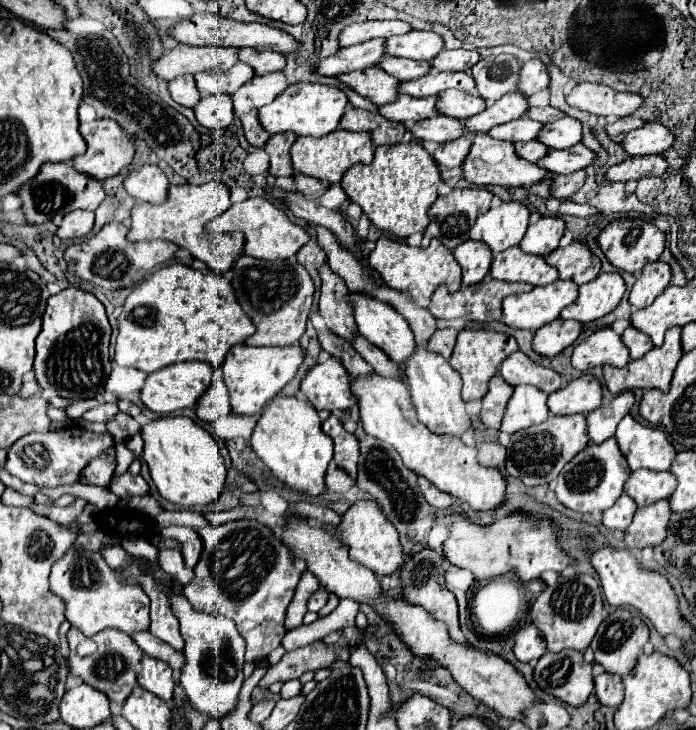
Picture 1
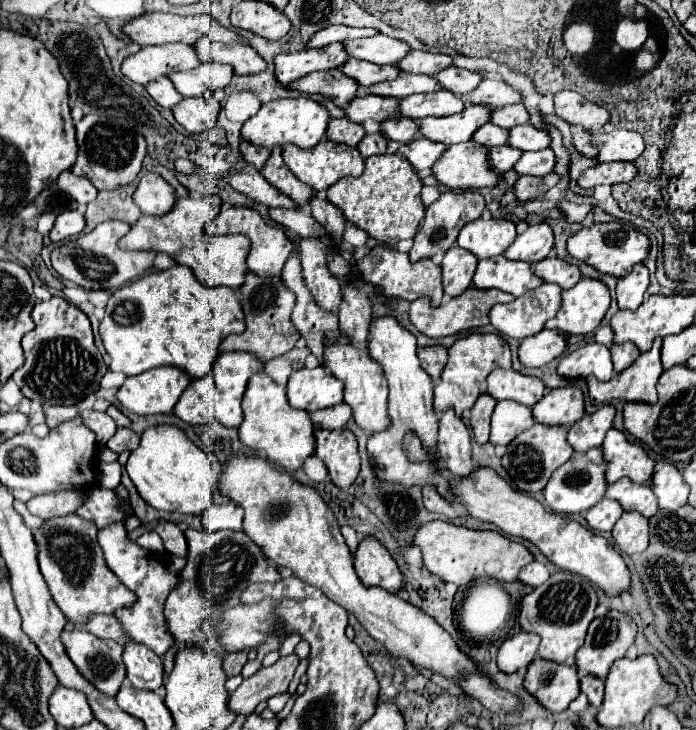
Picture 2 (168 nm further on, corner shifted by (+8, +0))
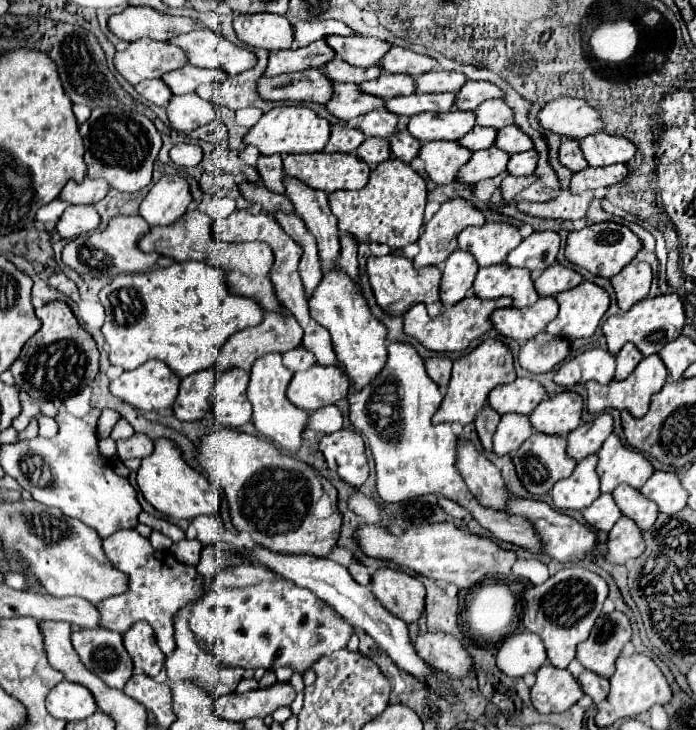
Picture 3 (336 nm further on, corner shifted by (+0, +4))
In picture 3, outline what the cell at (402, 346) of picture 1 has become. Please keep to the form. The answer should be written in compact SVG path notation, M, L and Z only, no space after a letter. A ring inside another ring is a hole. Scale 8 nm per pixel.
M391 342L387 364L375 376L375 380L357 394L347 396L349 402L349 420L357 432L369 440L377 468L377 492L385 502L403 502L423 494L441 494L453 502L467 508L473 518L493 532L495 538L515 544L531 554L543 554L543 540L525 516L509 516L505 512L493 512L489 508L479 508L479 502L473 500L467 484L455 468L455 442L449 424L433 426L431 418L437 412L443 394L439 386L427 376L423 360L411 344ZM393 400L397 412L377 412L373 406Z

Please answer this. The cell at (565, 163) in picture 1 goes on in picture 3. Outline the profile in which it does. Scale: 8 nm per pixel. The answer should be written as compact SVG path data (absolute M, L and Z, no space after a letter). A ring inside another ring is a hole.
M527 150L527 152L519 152L519 154L511 154L509 156L507 172L511 176L531 176L535 166L537 166L537 152L535 150Z

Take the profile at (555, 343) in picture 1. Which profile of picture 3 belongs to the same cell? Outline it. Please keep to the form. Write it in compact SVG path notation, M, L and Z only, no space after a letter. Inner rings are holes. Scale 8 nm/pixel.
M541 332L521 346L519 364L521 364L521 368L525 368L533 374L543 374L543 372L553 370L567 356L569 356L567 340Z

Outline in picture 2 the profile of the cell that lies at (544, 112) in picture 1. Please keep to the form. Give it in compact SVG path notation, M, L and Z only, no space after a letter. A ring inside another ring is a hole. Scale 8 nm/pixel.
M511 104L507 108L495 108L491 112L491 122L501 128L513 128L517 124L527 124L531 120L529 112L523 108L523 104Z

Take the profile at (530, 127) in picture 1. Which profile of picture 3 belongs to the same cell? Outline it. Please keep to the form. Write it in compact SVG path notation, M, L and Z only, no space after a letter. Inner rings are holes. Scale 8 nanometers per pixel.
M475 126L471 132L467 132L467 136L459 138L459 144L463 144L465 148L471 148L471 152L487 150L487 148L493 146L495 136L497 136L497 130L495 130L495 128Z

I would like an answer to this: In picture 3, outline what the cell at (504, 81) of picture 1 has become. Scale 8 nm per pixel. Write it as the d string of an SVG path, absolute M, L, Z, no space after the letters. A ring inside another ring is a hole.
M433 70L419 78L415 78L417 92L435 94L435 92L453 92L457 94L463 86L465 78L459 72L445 72L445 70Z

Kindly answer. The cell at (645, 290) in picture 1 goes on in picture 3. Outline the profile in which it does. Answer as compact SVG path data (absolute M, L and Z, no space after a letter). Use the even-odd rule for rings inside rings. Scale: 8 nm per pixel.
M631 262L627 268L623 268L619 274L611 278L611 284L615 288L617 306L621 312L627 312L633 304L647 298L651 288L651 266L645 262Z

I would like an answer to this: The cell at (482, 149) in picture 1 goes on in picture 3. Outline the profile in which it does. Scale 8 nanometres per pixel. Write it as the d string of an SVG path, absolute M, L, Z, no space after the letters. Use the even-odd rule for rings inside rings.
M425 142L419 150L419 158L425 162L425 172L435 184L451 184L455 180L455 174L467 160L471 158L471 152L457 142Z

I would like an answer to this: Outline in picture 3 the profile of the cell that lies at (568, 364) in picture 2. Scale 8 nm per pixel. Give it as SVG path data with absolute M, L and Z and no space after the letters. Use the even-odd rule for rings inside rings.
M591 348L569 362L565 362L553 376L553 382L565 388L573 388L575 384L585 384L589 380L597 380L599 384L609 384L615 372L615 358L601 348Z

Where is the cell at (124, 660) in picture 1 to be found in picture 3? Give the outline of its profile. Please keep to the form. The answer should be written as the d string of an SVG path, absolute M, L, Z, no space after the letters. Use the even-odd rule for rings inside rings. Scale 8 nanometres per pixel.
M105 628L79 630L71 634L71 644L77 650L81 662L105 680L111 688L123 690L131 678L133 664L123 646L123 636Z

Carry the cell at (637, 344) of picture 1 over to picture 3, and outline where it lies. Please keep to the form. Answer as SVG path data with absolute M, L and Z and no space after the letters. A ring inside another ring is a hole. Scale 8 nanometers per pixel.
M625 344L623 350L615 356L615 360L617 360L615 378L617 380L625 380L635 370L635 366L643 360L643 354L633 344Z

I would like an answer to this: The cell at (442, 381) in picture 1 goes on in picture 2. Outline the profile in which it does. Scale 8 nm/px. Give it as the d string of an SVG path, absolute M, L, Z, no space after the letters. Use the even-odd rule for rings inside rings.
M451 408L445 414L439 414L437 454L457 476L467 476L475 468L471 460L471 440L467 426L457 414L451 412Z

